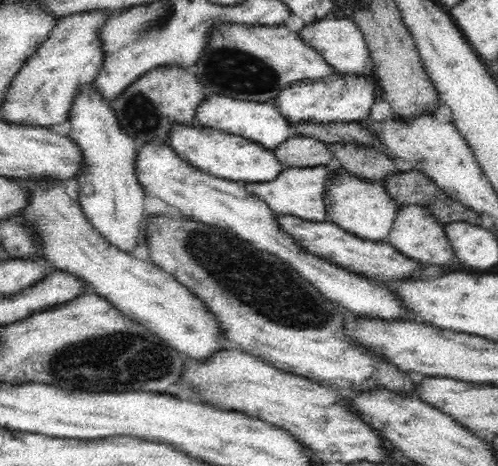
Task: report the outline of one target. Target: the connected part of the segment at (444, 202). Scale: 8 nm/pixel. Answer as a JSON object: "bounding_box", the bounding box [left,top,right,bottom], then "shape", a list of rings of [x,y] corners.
{"bounding_box":[383,170,481,225],"shape":[[[420,170],[389,175],[383,185],[399,207],[405,203],[421,203],[429,207],[432,214],[445,225],[458,220],[481,224],[480,214],[464,203],[457,202]]]}

